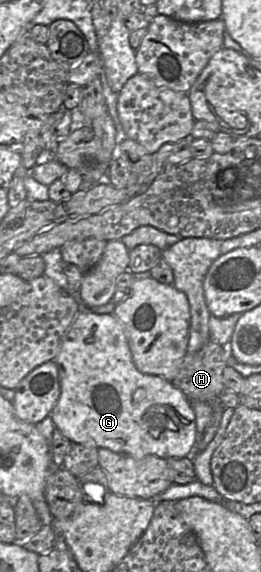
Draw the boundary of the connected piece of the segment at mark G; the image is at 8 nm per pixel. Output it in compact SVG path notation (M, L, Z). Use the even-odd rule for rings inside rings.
M80 309L54 361L59 370L60 397L51 417L56 428L71 443L104 447L137 459L150 454L165 459L184 458L194 452L198 432L192 403L171 382L160 376L143 374L136 368L124 328L114 314L97 314Z

